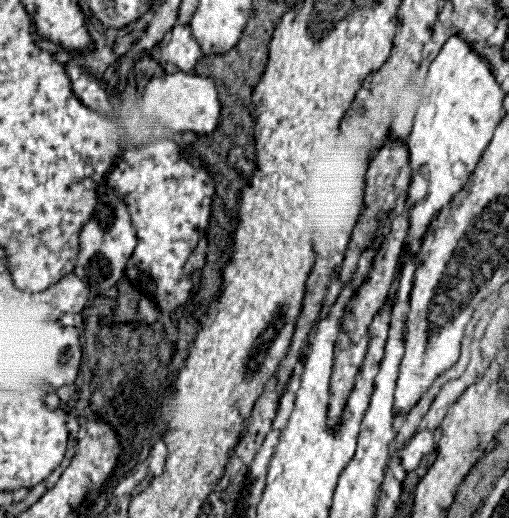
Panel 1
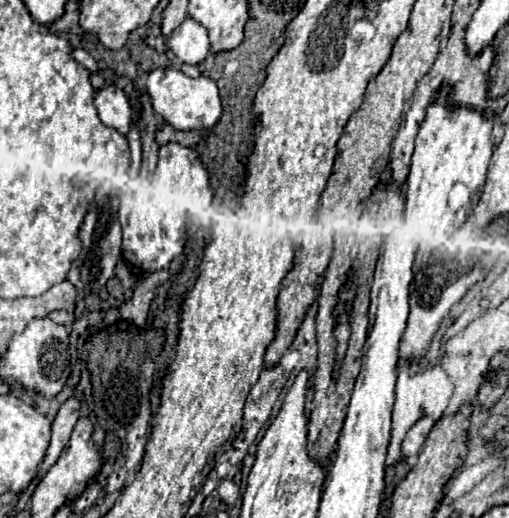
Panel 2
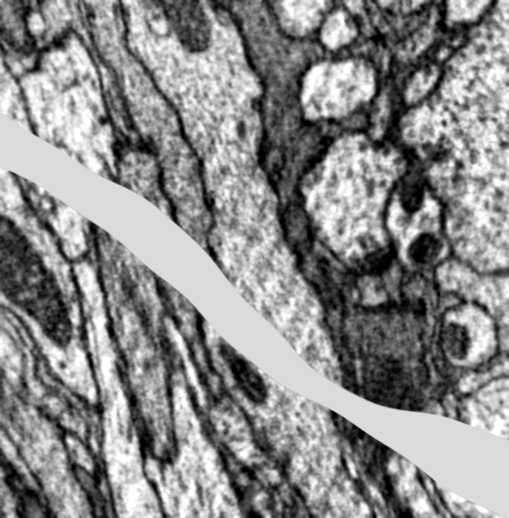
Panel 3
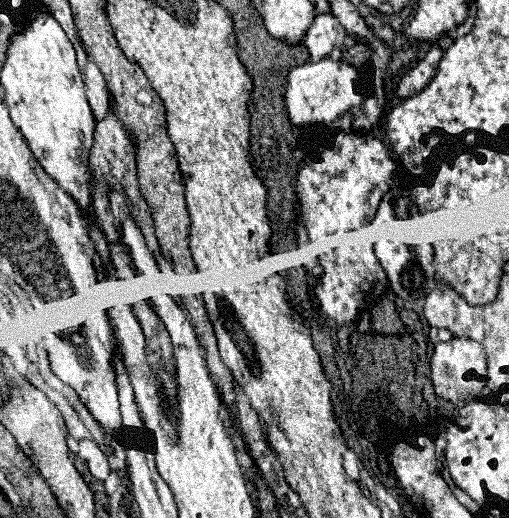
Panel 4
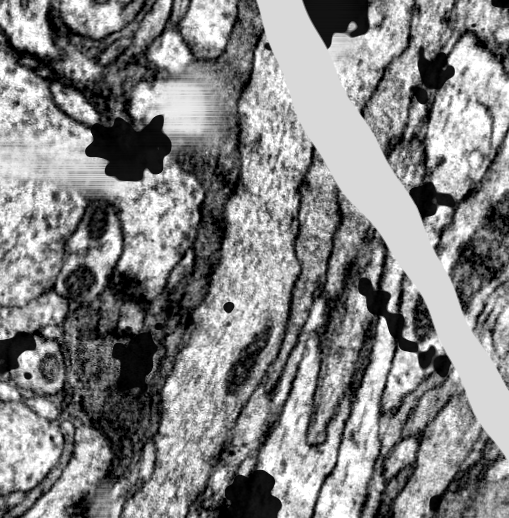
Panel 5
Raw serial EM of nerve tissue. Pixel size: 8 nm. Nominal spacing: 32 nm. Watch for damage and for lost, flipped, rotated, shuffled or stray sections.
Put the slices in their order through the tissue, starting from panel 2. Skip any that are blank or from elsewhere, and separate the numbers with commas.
2, 3, 5, 1, 4

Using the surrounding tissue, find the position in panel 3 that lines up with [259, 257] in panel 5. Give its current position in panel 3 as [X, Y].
[245, 236]

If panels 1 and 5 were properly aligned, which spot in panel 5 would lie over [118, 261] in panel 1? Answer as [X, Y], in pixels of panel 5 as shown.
[103, 270]

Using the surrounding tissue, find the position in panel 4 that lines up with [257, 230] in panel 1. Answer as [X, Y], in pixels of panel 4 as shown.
[248, 220]

